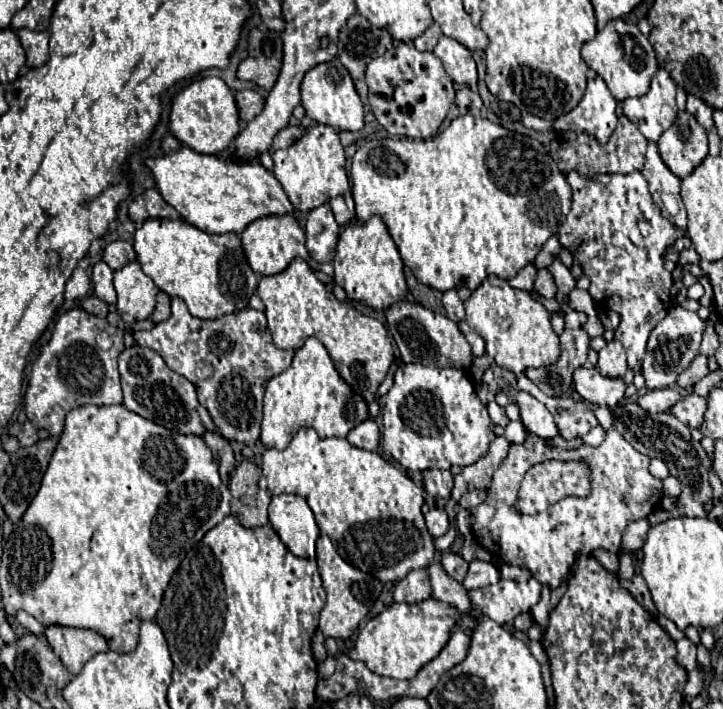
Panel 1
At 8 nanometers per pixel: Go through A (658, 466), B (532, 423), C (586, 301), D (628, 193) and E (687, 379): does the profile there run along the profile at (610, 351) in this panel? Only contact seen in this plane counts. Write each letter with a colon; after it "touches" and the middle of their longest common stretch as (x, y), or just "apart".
A: apart
B: apart
C: apart
D: touches (624, 350)
E: apart

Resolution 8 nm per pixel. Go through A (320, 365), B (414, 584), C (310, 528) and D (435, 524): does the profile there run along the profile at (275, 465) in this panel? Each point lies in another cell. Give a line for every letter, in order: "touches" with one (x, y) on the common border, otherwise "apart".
A: touches (315, 432)
B: touches (407, 574)
C: touches (313, 514)
D: touches (426, 526)

